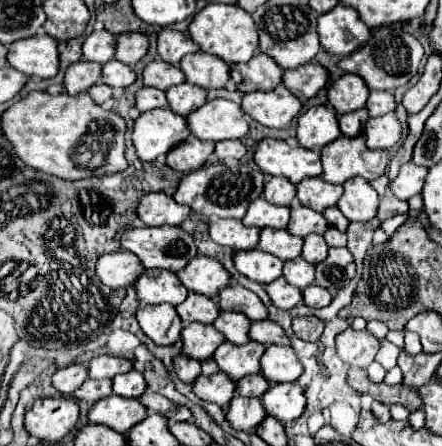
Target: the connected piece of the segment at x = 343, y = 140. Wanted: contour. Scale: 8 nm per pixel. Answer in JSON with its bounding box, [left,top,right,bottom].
[322,136,388,184]

